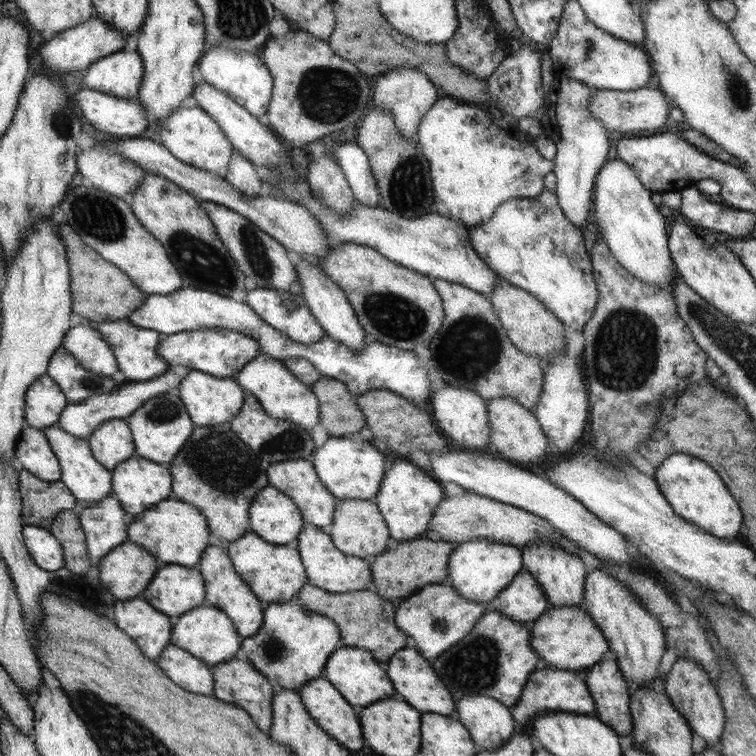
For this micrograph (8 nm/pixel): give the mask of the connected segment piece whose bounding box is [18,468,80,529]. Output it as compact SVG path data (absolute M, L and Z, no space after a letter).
M18 468L18 476L25 525L49 529L61 510L80 507L76 497L62 481L46 482L22 468Z

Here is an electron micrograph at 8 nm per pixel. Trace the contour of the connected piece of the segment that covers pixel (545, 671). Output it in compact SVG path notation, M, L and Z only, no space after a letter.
M541 665L528 677L528 682L524 685L523 697L514 708L511 708L511 712L515 716L516 724L520 726L520 728L516 728L516 734L532 735L532 720L530 719L536 717L536 714L564 712L594 716L596 704L587 683L584 679L578 679L574 671Z

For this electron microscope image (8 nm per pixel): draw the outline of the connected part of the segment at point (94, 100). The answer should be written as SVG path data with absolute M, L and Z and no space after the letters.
M80 90L76 106L98 132L112 136L138 137L150 126L144 107L137 98L118 98L99 90Z

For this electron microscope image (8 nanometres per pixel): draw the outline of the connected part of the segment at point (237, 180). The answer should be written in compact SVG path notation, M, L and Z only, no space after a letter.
M236 156L236 159L232 159L229 173L225 178L236 190L246 194L248 198L259 196L264 192L259 168L246 157Z

